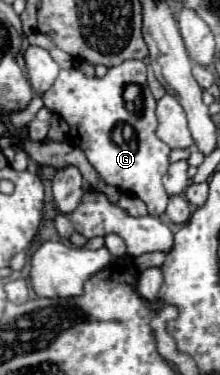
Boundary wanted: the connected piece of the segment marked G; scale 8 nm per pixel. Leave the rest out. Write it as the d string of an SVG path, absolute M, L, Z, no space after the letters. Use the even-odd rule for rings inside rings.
M127 60L113 66L103 78L85 76L77 68L61 70L55 84L43 94L43 104L69 124L69 138L87 154L87 160L107 184L141 198L153 216L165 212L169 196L161 180L171 164L171 148L155 136L155 100L147 88L147 68L143 60ZM129 84L141 88L143 106L139 112L127 110L127 102L123 100L123 92Z

